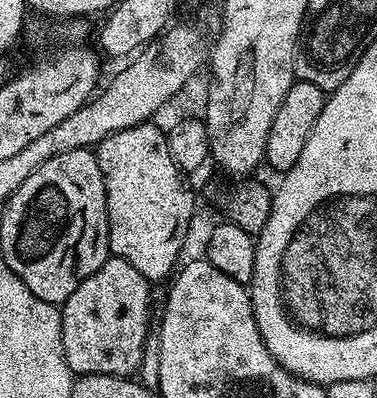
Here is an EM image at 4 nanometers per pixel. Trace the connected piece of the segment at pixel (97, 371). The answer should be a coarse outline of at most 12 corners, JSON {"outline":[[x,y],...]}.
{"outline":[[110,257],[60,307],[73,376],[140,370],[150,281]]}

